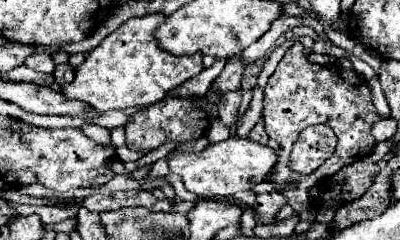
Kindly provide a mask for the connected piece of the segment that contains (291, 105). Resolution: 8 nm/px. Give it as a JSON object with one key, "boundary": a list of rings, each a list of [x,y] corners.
{"boundary":[[[294,43],[278,63],[274,75],[268,79],[268,85],[264,89],[264,123],[266,133],[270,137],[270,147],[278,153],[278,165],[268,175],[266,181],[274,183],[296,183],[288,185],[282,193],[288,197],[288,203],[302,213],[310,205],[308,189],[316,183],[314,175],[298,175],[296,171],[290,171],[290,149],[296,141],[296,135],[314,123],[330,125],[336,131],[338,137],[338,155],[336,155],[336,167],[338,171],[352,163],[356,157],[362,159],[372,153],[376,139],[370,135],[372,125],[378,121],[378,113],[372,105],[370,87],[356,71],[334,71],[322,65],[314,65],[304,55],[304,45]]]}

